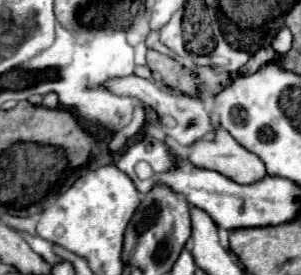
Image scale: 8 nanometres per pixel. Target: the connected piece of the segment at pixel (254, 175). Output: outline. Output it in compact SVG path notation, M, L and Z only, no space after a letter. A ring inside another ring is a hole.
M213 113L211 119L215 129L193 145L189 161L195 167L219 171L237 183L257 183L263 179L267 175L265 163L223 131Z

